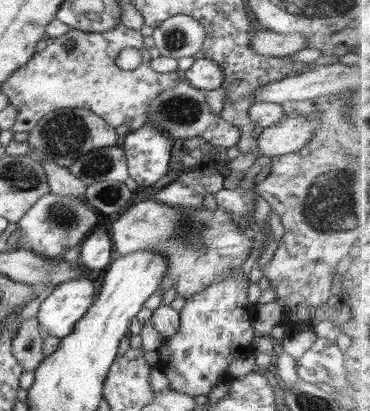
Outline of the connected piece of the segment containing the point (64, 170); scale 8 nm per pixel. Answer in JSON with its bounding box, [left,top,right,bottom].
[41,160,87,198]

